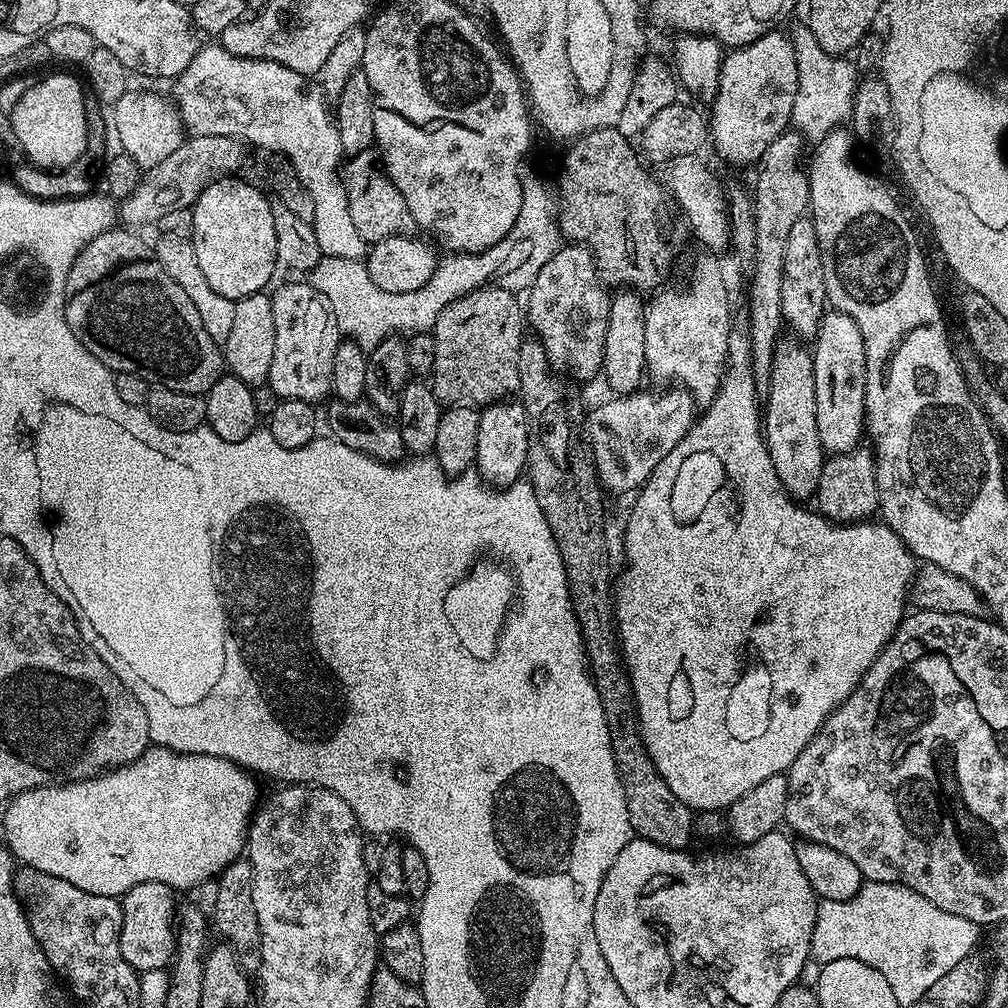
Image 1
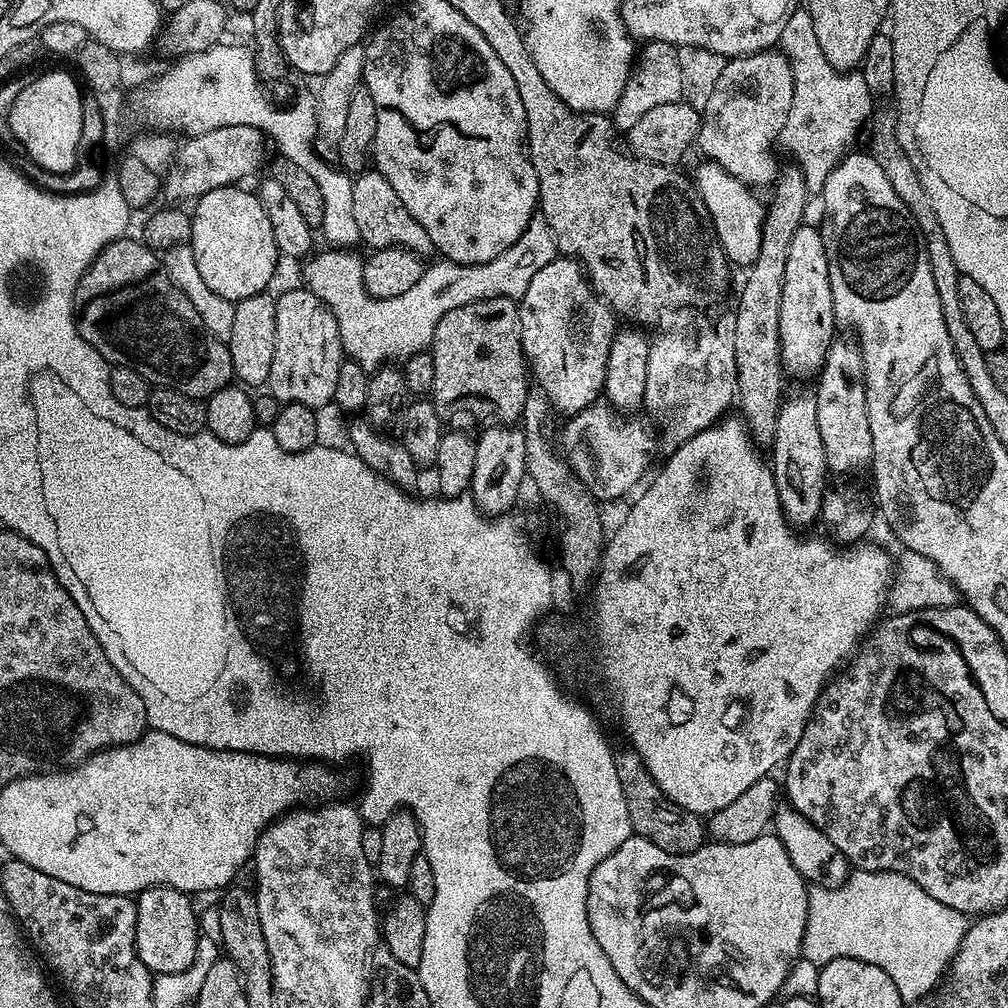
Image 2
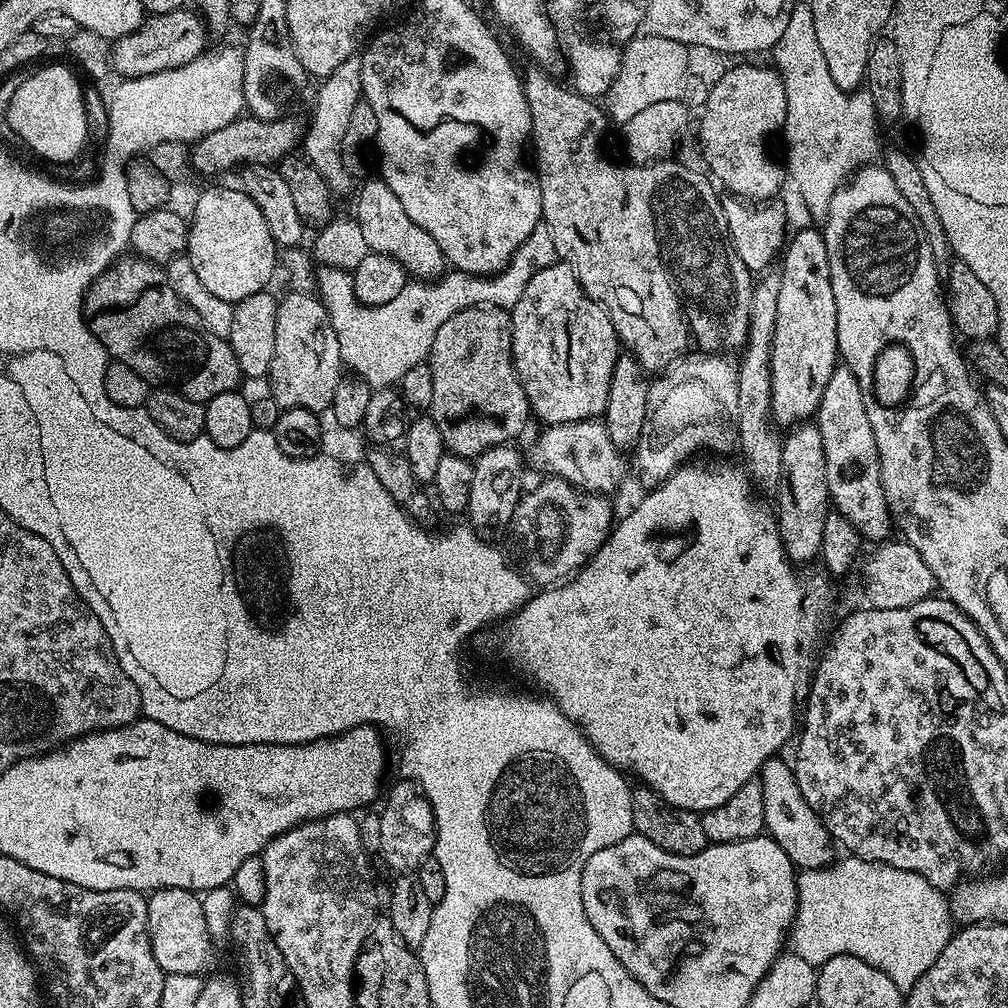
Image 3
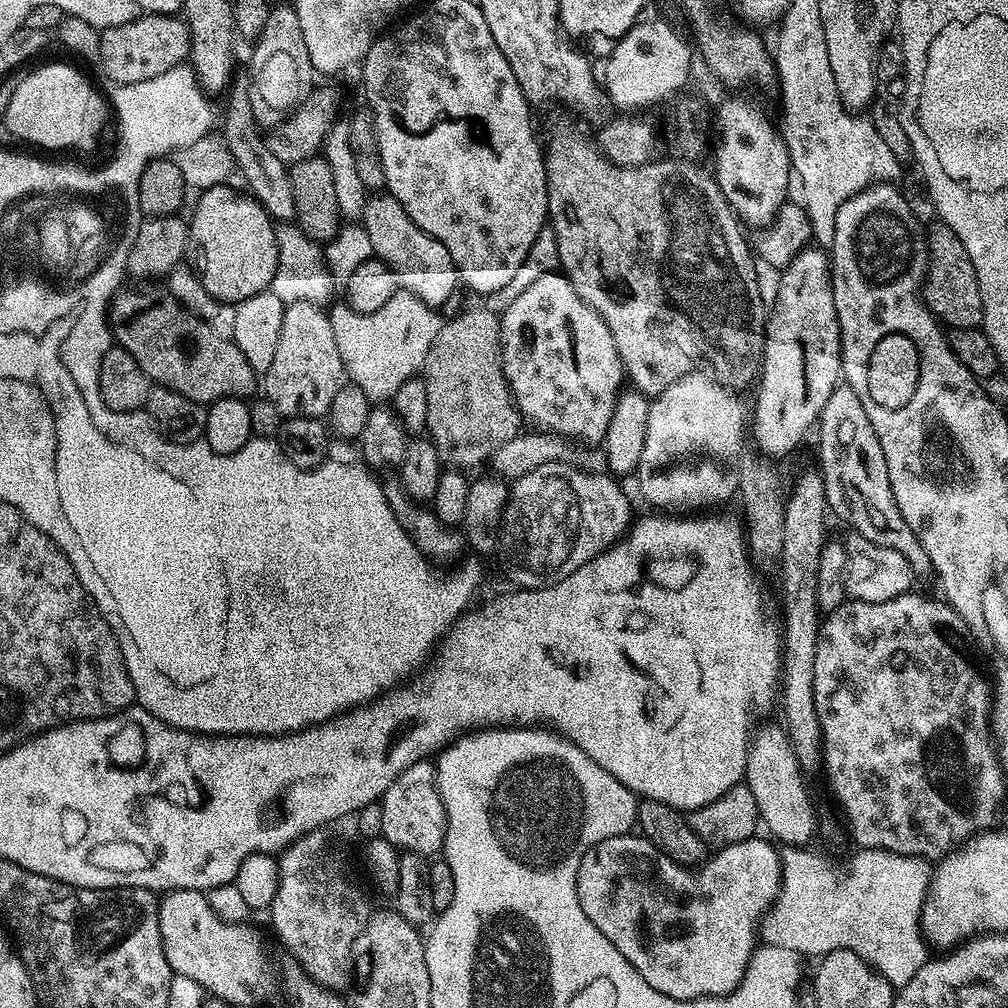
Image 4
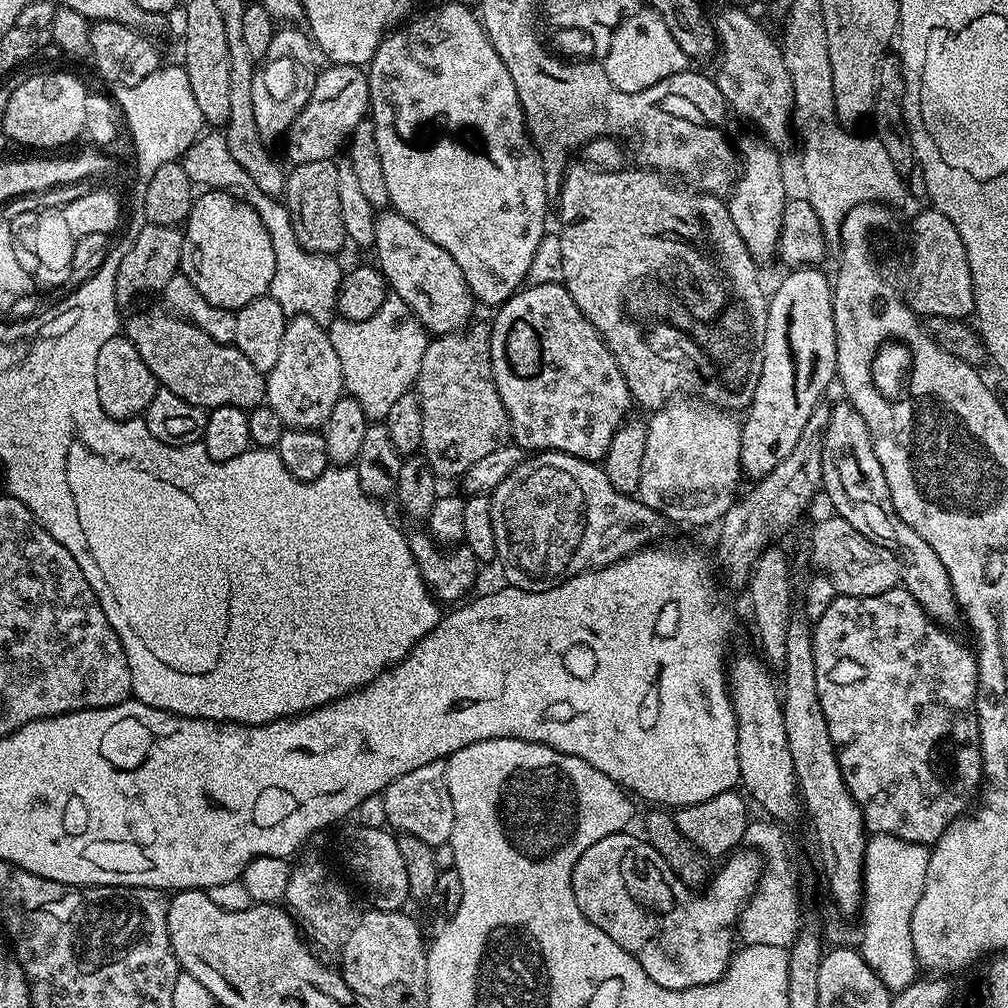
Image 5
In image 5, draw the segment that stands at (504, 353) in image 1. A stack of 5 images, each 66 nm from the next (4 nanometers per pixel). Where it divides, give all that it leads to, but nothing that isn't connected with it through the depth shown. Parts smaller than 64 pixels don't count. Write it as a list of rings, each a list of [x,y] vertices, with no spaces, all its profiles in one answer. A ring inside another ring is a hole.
[[[469,323],[459,332],[448,332],[444,336],[433,335],[426,346],[426,354],[422,354],[422,370],[418,370],[414,391],[422,406],[422,455],[428,459],[429,466],[440,478],[463,477],[474,462],[498,450],[510,436],[508,411],[502,404],[492,373],[492,329],[487,323],[476,323]]]

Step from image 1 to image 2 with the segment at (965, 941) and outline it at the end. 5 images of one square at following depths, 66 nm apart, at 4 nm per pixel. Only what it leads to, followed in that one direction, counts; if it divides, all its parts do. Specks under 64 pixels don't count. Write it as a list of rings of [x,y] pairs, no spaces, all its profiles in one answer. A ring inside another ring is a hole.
[[[849,871],[848,880],[842,886],[809,887],[806,934],[802,938],[800,947],[803,958],[797,960],[788,971],[782,989],[783,995],[815,997],[820,974],[818,966],[833,962],[835,959],[850,958],[860,959],[884,970],[887,977],[897,986],[905,1005],[911,1006],[916,1000],[925,999],[929,995],[927,992],[939,980],[941,983],[952,959],[956,957],[956,951],[962,946],[962,938],[966,938],[969,923],[969,917],[963,912],[945,906],[942,902],[938,902],[938,898],[926,894],[926,890],[922,890],[922,886],[918,886],[918,882],[914,882],[906,874]]]

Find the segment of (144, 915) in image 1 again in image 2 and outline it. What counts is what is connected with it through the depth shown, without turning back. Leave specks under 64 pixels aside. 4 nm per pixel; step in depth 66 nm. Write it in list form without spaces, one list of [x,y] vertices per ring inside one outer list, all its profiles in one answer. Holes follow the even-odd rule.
[[[163,886],[146,888],[135,897],[136,953],[153,974],[174,974],[186,970],[194,962],[198,912],[188,900],[191,900],[189,893]]]

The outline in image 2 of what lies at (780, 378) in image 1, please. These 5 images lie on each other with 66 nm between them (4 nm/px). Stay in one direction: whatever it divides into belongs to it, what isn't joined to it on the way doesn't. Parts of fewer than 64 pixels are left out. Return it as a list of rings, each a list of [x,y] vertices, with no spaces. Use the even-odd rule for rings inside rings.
[[[808,391],[796,392],[791,396],[792,393],[780,402],[774,438],[770,445],[770,467],[778,486],[778,502],[782,506],[784,517],[789,524],[804,530],[807,524],[815,525],[820,519],[822,498],[830,473],[826,450],[822,446],[822,434],[818,431],[815,395]]]

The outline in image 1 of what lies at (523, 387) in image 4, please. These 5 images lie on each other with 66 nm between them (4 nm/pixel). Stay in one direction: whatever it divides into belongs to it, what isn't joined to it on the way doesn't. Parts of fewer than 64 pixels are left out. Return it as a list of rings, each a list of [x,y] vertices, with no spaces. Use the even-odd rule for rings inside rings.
[[[571,242],[561,246],[550,262],[538,270],[538,278],[534,278],[532,287],[527,289],[527,327],[536,331],[533,332],[535,339],[546,350],[553,369],[567,374],[573,381],[601,375],[606,322],[610,318],[610,292],[607,290],[591,250]]]

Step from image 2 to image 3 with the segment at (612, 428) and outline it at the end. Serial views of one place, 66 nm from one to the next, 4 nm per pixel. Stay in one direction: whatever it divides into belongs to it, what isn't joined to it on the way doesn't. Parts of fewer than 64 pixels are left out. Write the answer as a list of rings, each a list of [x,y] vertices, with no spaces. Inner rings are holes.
[[[599,419],[579,420],[578,422],[562,422],[549,424],[544,433],[533,442],[526,452],[526,464],[540,474],[551,474],[569,484],[576,485],[586,492],[612,494],[630,472],[630,464],[624,461],[625,453],[610,442],[607,427]]]

